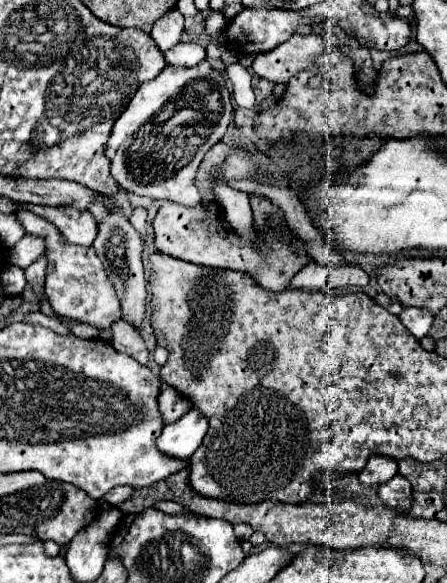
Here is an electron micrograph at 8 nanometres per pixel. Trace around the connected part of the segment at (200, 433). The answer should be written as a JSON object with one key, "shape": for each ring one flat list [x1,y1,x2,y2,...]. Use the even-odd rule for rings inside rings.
{"shape":[[191,409,181,419,165,425,161,437,157,439,157,447,169,457,189,459,201,445,207,429,209,419,197,409]]}

